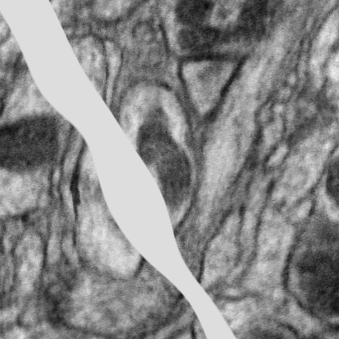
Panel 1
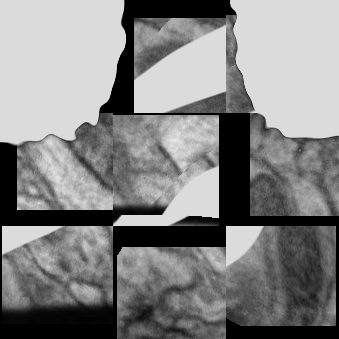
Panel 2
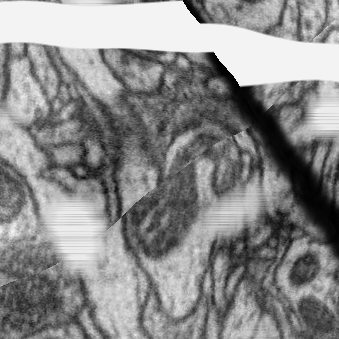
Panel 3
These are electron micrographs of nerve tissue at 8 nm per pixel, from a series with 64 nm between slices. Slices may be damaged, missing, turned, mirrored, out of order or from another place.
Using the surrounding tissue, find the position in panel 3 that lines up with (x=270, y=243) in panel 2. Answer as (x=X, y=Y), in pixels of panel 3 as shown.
(x=3, y=312)

